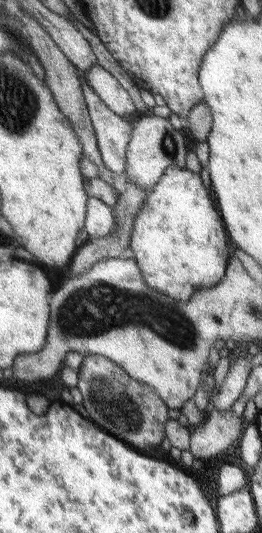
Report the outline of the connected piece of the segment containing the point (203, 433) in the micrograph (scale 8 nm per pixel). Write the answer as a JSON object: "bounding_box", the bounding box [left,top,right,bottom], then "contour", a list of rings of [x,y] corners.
{"bounding_box":[188,409,242,458],"contour":[[[208,409],[204,421],[191,430],[188,450],[195,458],[211,458],[228,449],[241,436],[241,433],[242,421],[240,418],[233,416],[230,410]]]}

